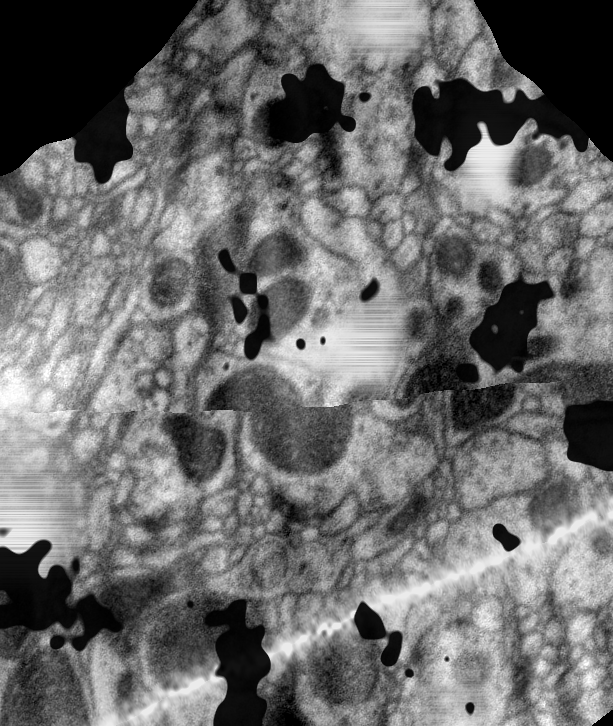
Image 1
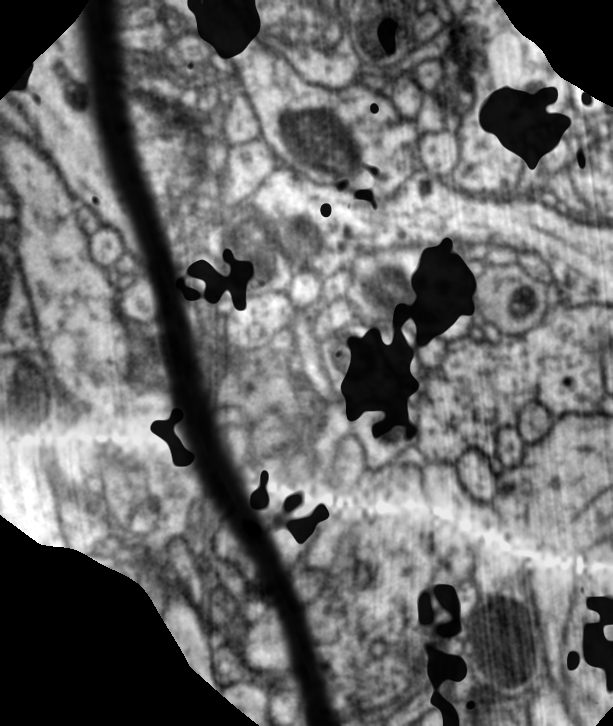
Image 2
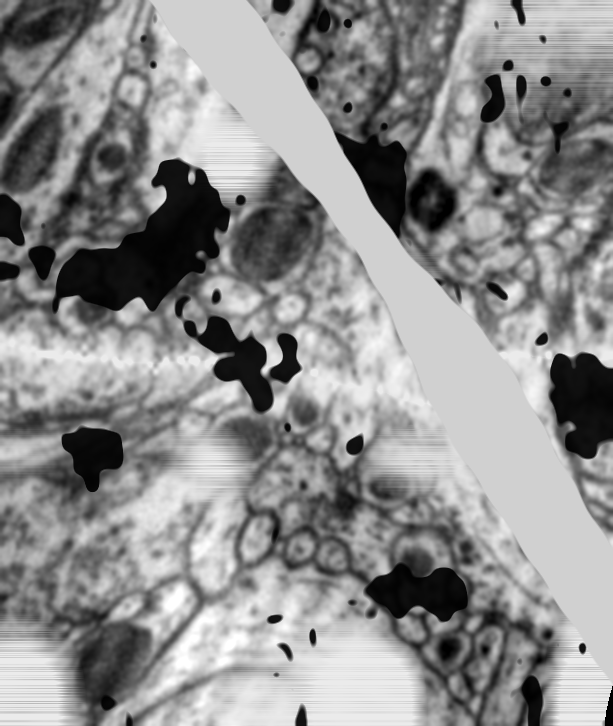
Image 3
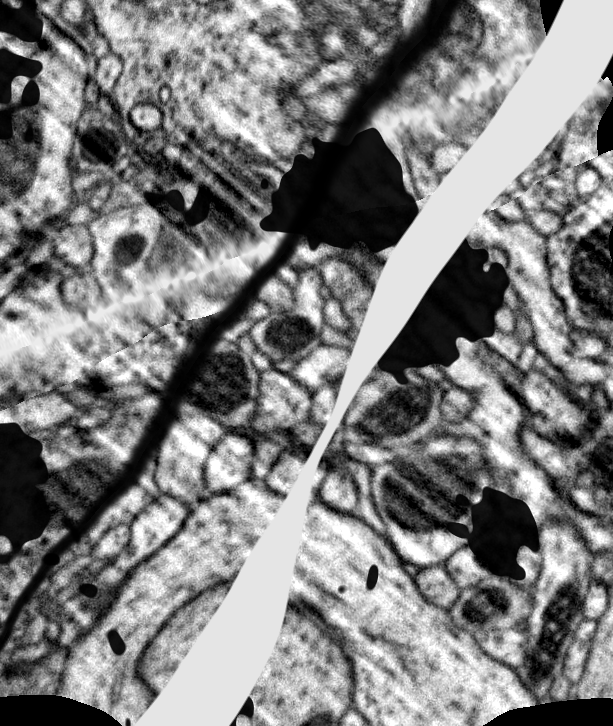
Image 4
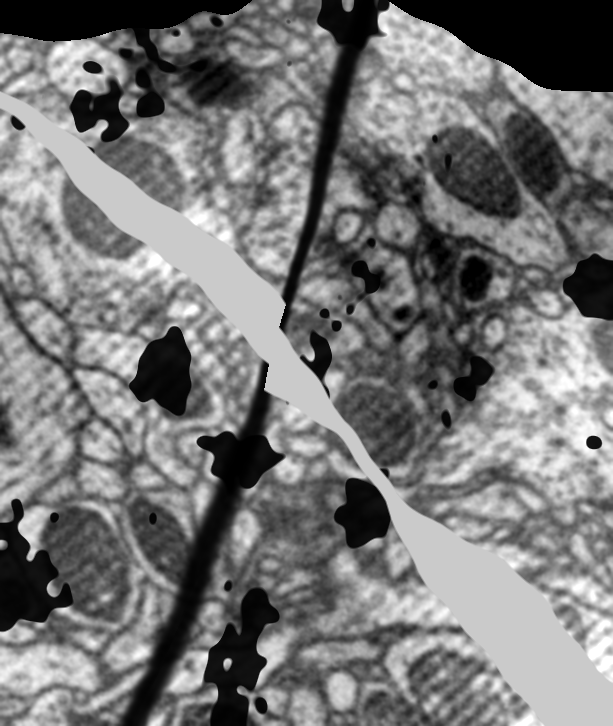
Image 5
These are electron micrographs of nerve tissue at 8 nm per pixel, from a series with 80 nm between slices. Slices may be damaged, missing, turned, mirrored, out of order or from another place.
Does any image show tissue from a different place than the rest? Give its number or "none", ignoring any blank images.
1

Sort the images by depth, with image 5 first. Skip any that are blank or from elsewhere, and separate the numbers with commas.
5, 4, 3, 2

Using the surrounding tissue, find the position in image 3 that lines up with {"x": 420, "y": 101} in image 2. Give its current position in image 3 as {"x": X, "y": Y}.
{"x": 534, "y": 244}

